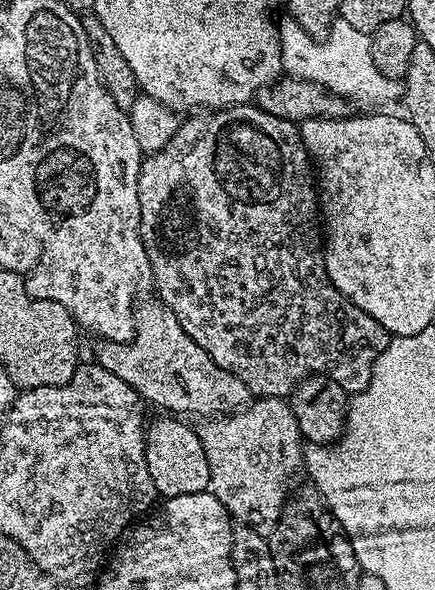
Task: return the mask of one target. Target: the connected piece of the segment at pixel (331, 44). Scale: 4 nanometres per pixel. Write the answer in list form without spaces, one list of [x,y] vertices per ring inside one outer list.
[[[284,16],[279,19],[278,29],[283,73],[287,77],[300,78],[303,82],[317,82],[331,94],[364,104],[368,106],[366,108],[384,108],[387,102],[395,98],[397,101],[401,97],[402,90],[397,79],[382,76],[382,72],[374,68],[374,56],[370,52],[371,37],[358,32],[358,28],[350,28],[350,24],[336,20],[321,40],[317,35],[306,32],[295,18]]]

